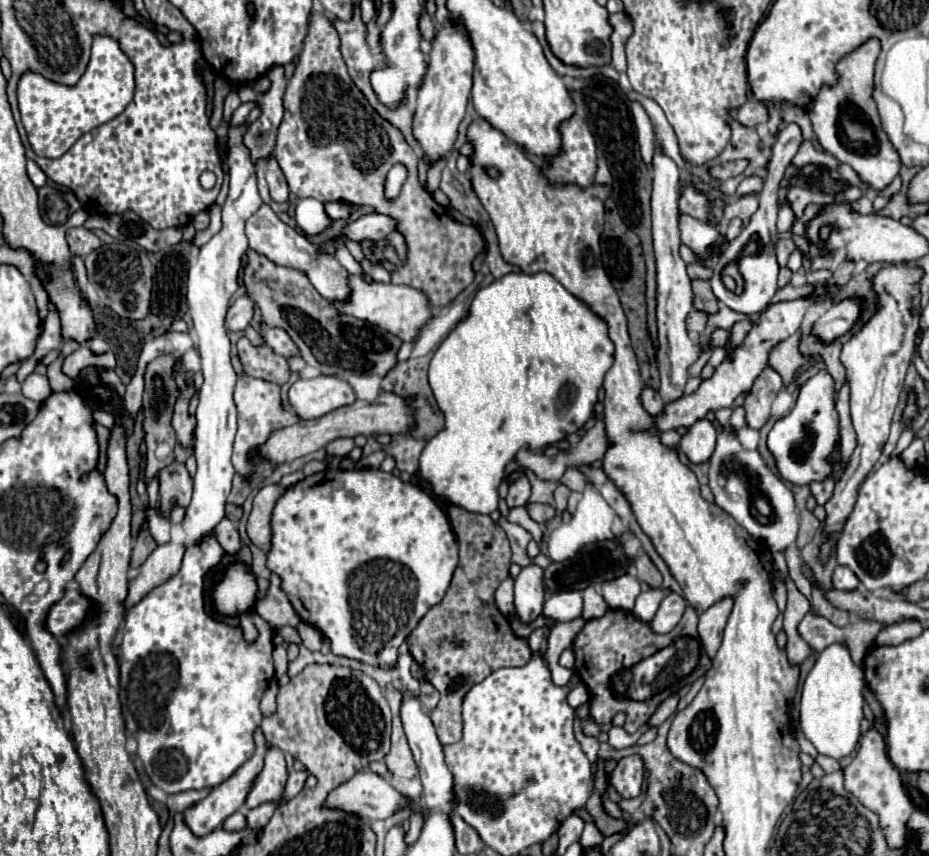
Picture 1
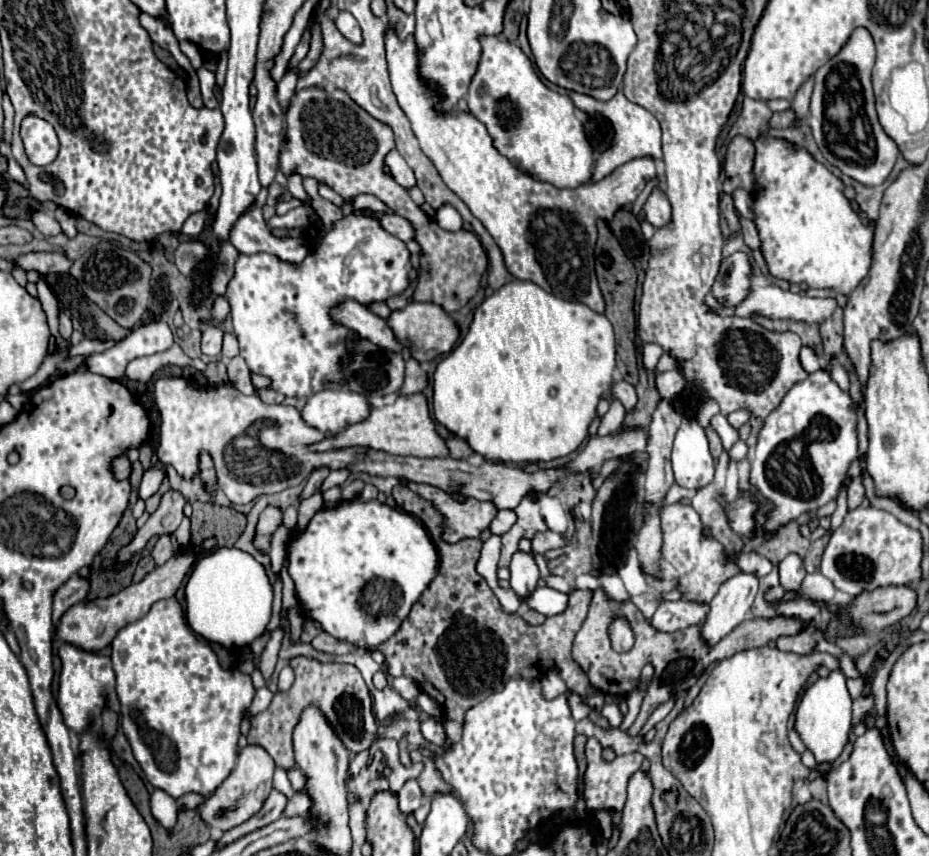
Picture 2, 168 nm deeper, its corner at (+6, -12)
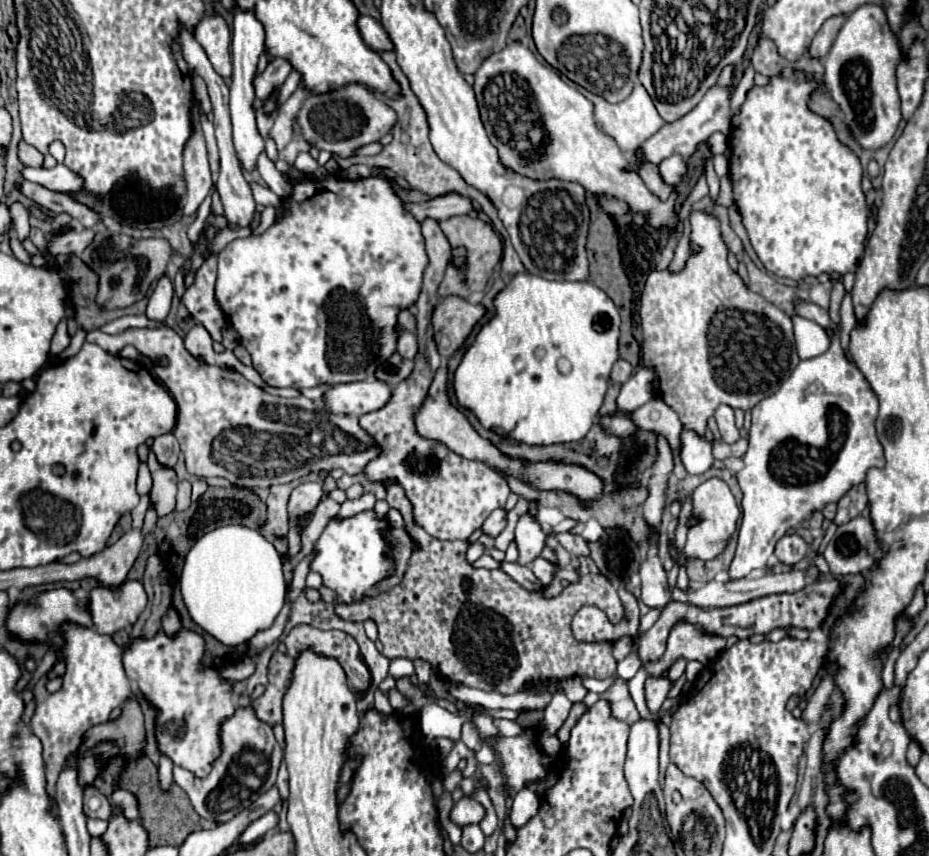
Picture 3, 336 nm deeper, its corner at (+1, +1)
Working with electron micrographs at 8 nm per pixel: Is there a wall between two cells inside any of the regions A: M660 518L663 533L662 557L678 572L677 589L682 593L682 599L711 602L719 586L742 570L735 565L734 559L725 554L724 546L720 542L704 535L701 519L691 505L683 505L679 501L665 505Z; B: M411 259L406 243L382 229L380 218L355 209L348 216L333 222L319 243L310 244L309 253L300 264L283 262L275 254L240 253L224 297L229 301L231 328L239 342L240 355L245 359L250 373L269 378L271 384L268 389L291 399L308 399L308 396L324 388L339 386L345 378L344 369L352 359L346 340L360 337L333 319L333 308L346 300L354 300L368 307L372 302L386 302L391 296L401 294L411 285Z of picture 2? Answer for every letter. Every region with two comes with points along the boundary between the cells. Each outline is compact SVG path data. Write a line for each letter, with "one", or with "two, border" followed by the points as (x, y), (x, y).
A: one
B: one

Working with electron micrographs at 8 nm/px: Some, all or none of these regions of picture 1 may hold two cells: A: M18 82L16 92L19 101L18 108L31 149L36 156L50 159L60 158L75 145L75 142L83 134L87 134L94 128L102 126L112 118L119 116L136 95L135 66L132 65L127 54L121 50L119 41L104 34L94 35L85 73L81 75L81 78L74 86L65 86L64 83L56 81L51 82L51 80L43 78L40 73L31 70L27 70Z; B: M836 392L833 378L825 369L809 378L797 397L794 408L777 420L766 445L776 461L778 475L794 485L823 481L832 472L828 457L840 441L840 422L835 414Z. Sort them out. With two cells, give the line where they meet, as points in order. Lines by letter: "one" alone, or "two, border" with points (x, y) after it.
A: one
B: one

